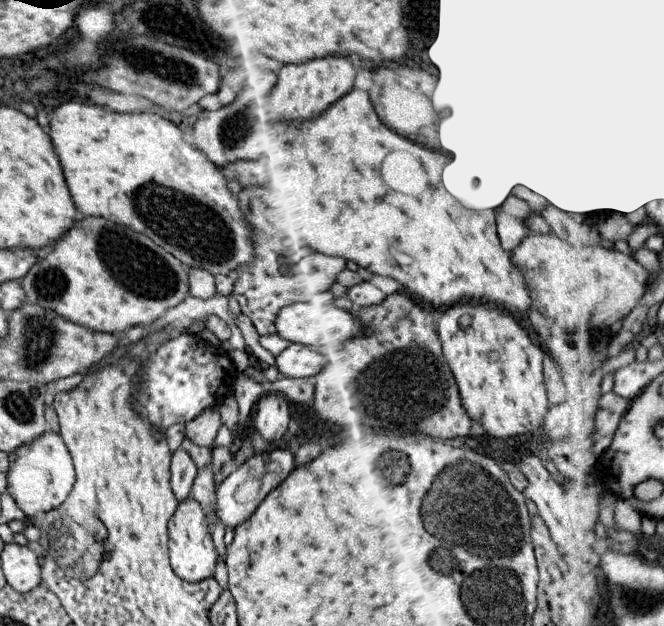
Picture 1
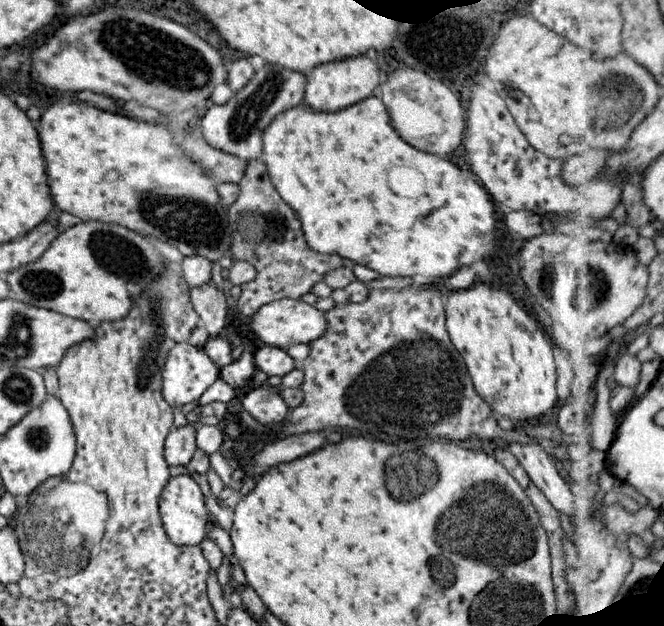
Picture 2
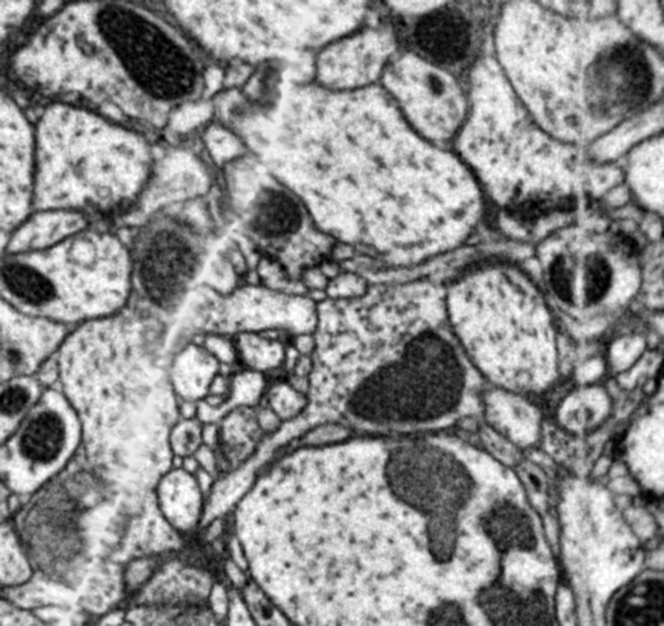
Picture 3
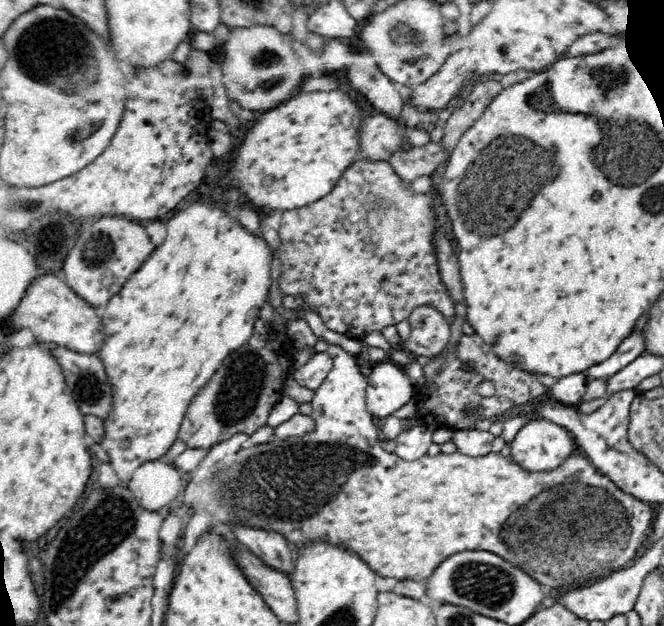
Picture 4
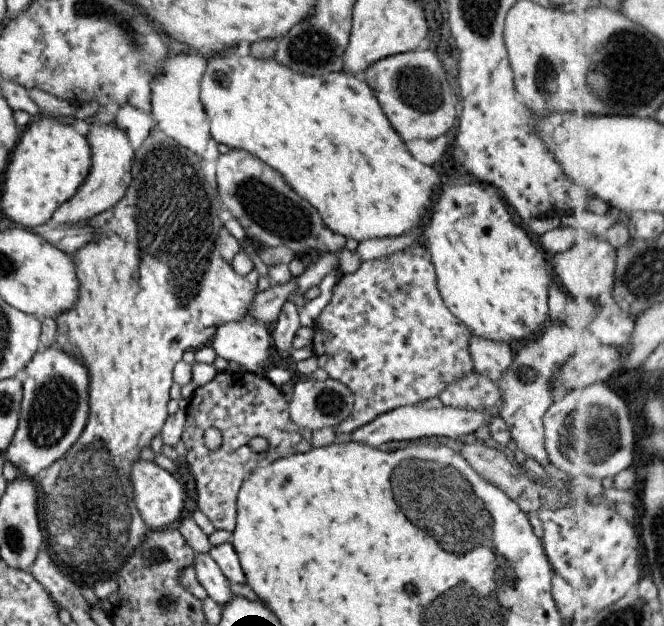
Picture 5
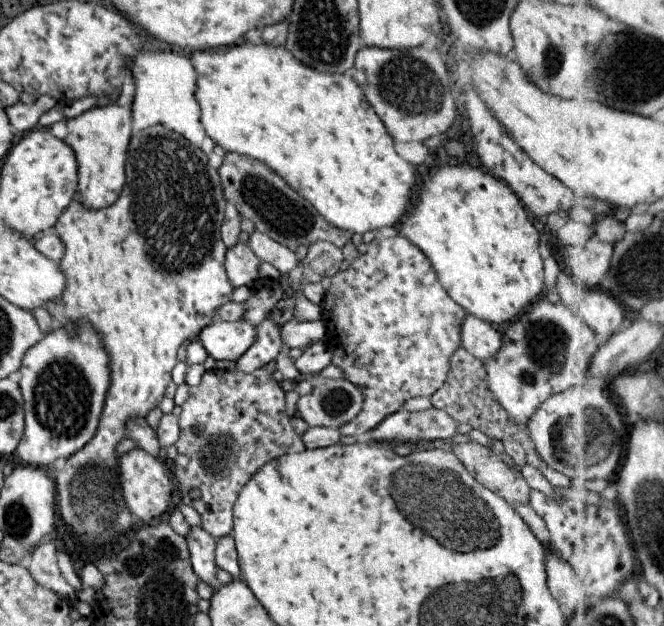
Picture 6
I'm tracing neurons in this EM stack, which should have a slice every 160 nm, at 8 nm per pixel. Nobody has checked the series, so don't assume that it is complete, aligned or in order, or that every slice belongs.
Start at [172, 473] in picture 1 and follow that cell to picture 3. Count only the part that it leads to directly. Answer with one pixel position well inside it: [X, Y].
[185, 437]

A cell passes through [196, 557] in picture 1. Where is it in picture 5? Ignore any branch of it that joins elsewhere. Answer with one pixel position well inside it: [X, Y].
[158, 496]

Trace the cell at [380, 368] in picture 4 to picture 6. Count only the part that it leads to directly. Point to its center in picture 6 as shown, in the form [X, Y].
[225, 341]

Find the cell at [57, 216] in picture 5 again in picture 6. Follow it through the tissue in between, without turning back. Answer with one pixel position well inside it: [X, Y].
[100, 137]

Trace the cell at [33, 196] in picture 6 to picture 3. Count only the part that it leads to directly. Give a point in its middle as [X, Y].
[83, 162]

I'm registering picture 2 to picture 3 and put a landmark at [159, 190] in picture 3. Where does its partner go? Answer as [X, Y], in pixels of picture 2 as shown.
[159, 192]

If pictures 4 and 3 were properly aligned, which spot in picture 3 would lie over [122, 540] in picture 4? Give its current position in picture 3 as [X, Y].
[135, 78]

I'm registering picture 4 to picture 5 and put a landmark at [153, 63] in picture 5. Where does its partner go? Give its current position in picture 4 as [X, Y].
[109, 525]

